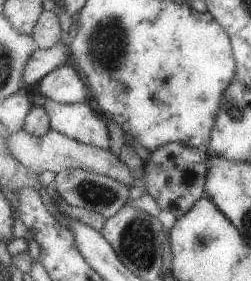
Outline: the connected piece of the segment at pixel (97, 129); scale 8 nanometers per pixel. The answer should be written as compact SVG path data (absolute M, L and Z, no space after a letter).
M44 97L42 107L48 114L51 130L95 148L109 149L107 120L97 114L93 104L62 105Z

